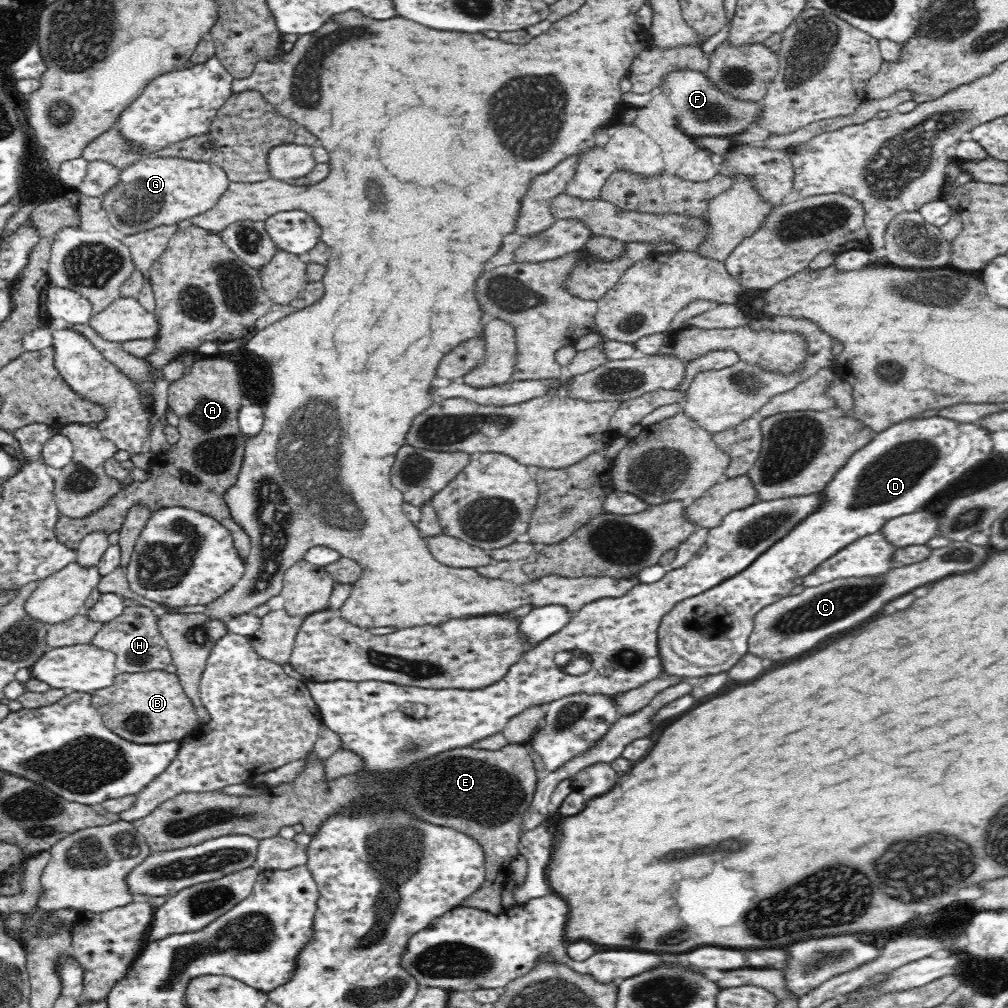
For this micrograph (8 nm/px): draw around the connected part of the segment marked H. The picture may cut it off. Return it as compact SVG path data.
M143 605L126 606L120 616L99 628L90 644L114 653L115 665L120 673L164 670L168 664L173 664L170 649L156 625L156 613Z

